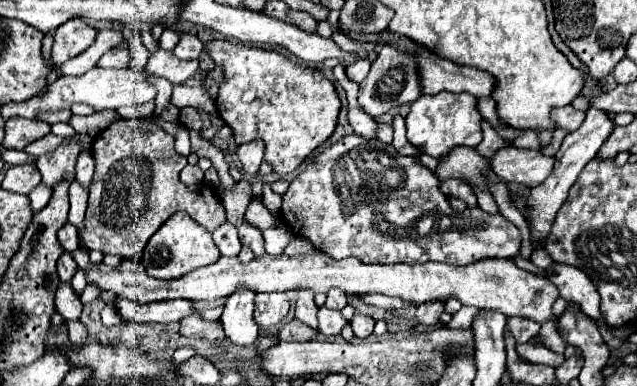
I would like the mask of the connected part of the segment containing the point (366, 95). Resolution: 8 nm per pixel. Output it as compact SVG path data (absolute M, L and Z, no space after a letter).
M385 45L381 49L377 61L373 61L373 67L371 67L369 75L361 83L359 97L357 97L359 107L369 117L379 119L381 115L389 113L393 107L399 107L403 103L413 103L417 97L421 97L421 87L419 87L419 75L417 75L417 67L415 67L413 57L409 53L397 51L391 45Z

